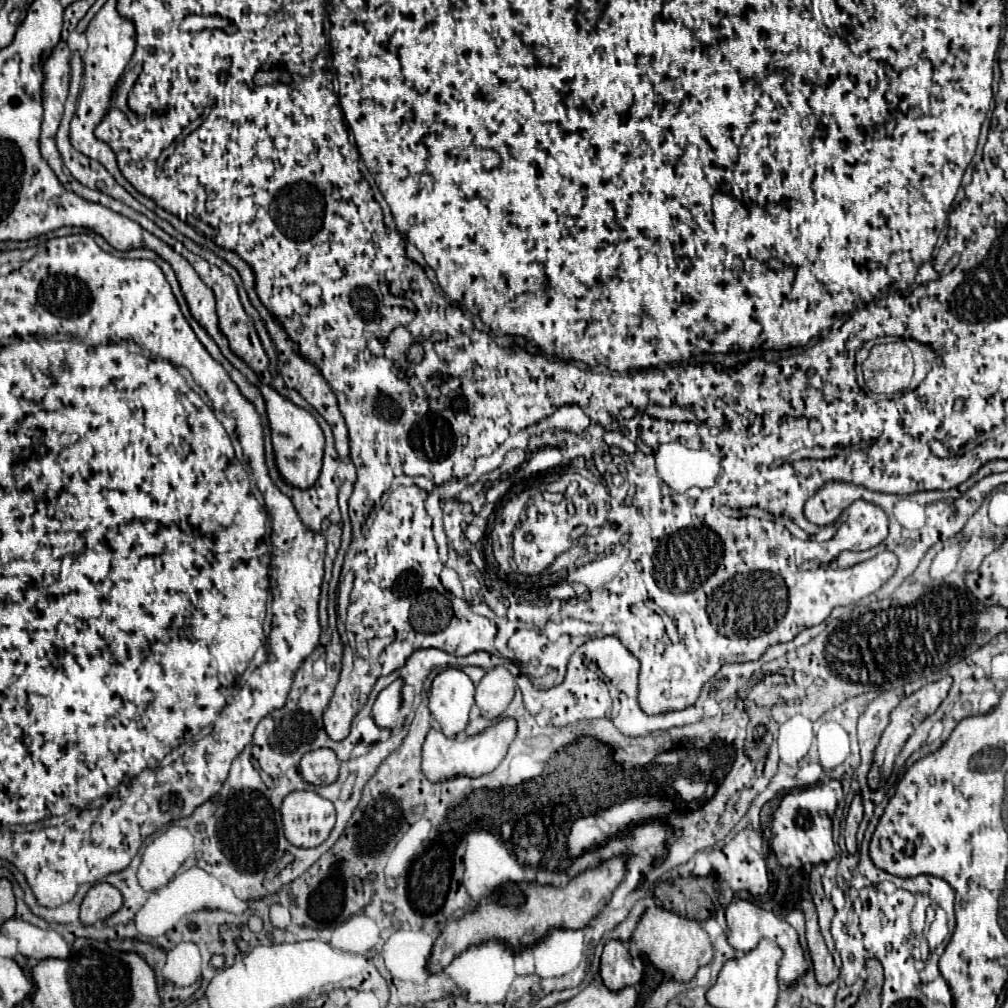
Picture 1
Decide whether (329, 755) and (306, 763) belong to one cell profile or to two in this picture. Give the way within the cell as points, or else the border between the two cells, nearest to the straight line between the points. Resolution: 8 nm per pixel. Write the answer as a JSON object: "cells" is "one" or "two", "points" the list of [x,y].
{"cells":"one","points":[[306,762]]}

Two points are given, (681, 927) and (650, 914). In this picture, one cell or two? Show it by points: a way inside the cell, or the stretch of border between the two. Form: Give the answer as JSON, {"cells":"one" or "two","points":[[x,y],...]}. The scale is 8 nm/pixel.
{"cells":"one","points":[[665,924]]}

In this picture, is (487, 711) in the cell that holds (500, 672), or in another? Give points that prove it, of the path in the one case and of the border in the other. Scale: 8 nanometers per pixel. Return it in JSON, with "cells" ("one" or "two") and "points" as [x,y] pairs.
{"cells":"one","points":[[487,692]]}

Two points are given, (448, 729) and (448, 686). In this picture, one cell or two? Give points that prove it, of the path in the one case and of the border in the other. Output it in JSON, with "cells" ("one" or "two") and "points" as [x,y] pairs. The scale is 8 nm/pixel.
{"cells":"one","points":[[450,708]]}

